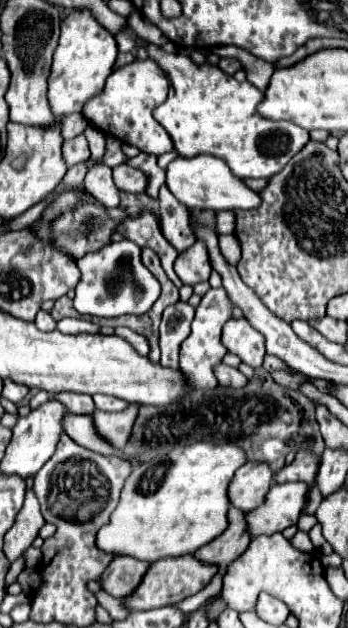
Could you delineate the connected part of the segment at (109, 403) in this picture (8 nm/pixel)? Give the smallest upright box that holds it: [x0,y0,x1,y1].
[94,395,128,411]

